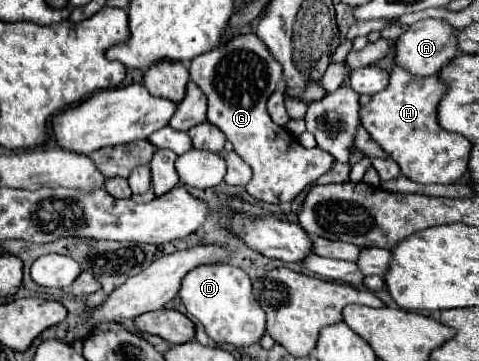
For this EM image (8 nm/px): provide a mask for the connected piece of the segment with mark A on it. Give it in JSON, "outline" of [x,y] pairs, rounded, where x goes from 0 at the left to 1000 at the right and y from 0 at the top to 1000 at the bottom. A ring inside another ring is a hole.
{"outline":[[[879,53],[879,58],[862,64],[833,102],[825,136],[829,136],[825,141],[825,175],[841,180],[846,191],[854,191],[858,202],[866,202],[875,213],[891,213],[891,208],[921,197],[921,186],[933,180],[933,169],[946,169],[958,152],[954,80],[925,53]]]}

